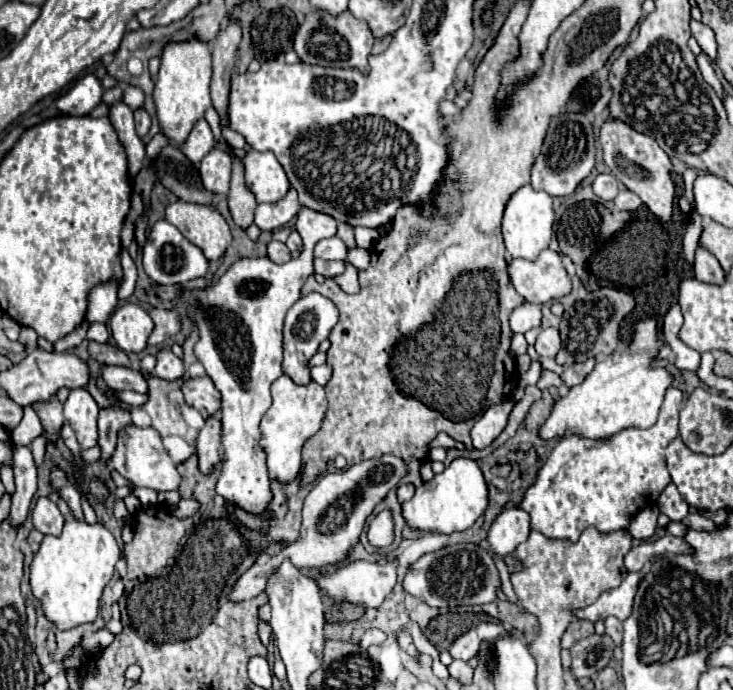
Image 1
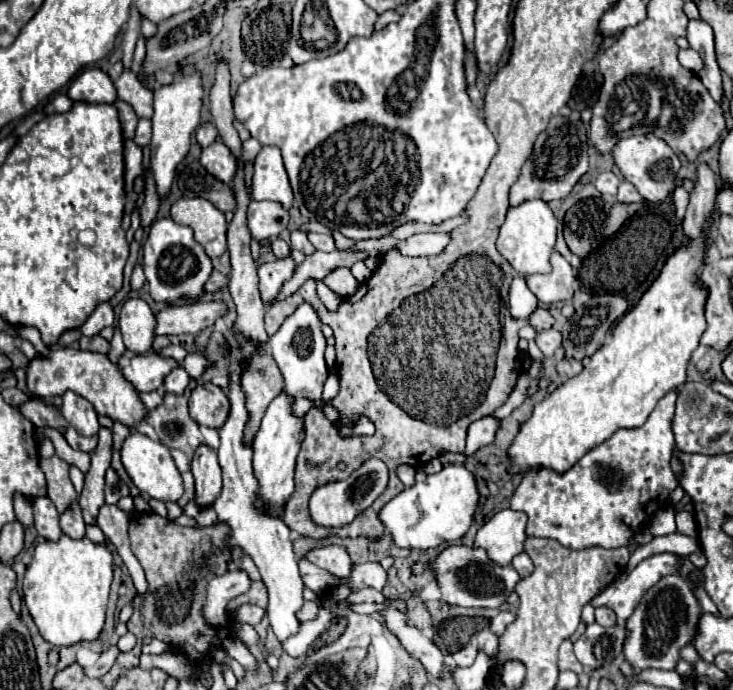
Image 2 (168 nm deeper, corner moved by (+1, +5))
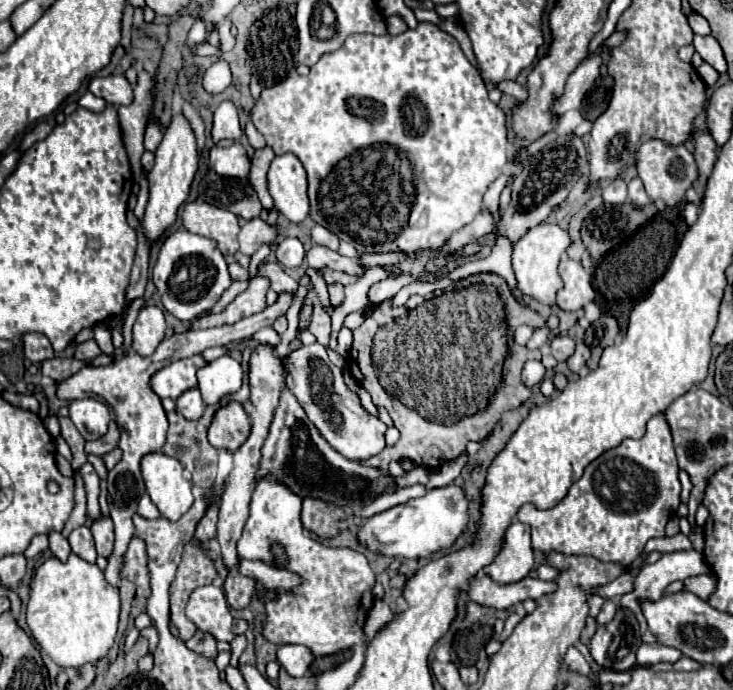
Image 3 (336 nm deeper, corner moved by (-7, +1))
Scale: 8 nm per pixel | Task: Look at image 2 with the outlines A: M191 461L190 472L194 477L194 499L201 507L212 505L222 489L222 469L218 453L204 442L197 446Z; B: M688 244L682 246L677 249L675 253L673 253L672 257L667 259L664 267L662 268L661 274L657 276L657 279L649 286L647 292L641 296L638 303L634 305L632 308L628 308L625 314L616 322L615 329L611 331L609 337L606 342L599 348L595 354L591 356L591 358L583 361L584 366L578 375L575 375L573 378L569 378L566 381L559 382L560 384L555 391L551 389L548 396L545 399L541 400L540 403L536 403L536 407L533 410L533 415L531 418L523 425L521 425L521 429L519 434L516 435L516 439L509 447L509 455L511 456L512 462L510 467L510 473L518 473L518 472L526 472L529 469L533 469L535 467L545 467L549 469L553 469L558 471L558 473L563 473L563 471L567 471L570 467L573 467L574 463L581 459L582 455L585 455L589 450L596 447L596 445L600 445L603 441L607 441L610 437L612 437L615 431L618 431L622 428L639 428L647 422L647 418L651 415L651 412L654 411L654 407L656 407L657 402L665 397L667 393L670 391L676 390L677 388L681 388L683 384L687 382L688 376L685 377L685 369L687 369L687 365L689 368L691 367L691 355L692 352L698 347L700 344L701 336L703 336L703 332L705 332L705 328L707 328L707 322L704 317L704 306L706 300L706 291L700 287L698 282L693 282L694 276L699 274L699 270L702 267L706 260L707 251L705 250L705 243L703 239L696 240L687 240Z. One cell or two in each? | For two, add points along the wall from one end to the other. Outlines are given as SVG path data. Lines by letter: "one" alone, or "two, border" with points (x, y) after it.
A: one
B: one

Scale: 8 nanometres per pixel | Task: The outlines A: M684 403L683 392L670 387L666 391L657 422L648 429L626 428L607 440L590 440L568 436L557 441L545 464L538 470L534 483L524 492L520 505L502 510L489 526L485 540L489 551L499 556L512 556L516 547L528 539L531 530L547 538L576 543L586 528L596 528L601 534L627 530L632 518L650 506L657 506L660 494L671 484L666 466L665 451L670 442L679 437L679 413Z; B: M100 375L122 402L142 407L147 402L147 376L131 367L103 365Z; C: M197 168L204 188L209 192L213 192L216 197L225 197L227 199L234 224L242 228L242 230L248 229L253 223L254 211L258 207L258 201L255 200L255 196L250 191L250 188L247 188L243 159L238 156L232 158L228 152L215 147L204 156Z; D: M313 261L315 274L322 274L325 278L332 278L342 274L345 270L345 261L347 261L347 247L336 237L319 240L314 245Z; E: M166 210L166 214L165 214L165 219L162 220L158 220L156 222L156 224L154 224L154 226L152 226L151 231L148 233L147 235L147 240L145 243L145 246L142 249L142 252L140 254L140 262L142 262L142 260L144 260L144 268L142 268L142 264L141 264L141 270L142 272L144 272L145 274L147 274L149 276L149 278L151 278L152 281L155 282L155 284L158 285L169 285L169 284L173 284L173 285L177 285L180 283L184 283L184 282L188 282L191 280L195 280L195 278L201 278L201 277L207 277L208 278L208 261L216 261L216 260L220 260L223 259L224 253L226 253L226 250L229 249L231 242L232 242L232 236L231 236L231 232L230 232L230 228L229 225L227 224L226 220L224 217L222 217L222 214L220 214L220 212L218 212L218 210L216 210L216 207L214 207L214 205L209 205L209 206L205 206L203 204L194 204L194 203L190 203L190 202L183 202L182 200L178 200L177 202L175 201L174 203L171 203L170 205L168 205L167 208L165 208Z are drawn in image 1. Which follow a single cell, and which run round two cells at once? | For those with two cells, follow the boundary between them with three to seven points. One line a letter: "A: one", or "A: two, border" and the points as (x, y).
A: two, border (517, 506), (529, 516), (531, 529)
B: two, border (114, 392), (117, 390), (133, 390), (146, 394)
C: two, border (232, 158), (230, 183), (225, 197)
D: two, border (315, 258), (342, 259), (344, 261)
E: two, border (165, 219), (191, 241), (203, 253), (207, 261)

